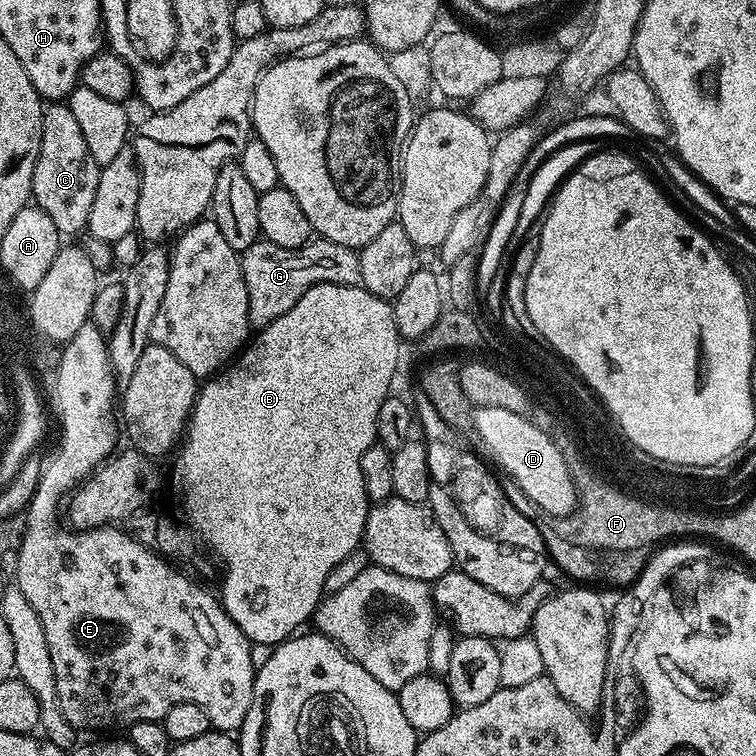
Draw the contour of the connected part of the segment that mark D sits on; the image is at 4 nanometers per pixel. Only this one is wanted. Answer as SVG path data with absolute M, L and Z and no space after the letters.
M476 408L474 412L474 429L480 435L486 451L492 460L512 476L512 484L521 489L529 501L540 508L541 513L549 517L564 517L577 508L577 490L567 472L566 462L560 453L561 448L555 445L550 437L526 417L514 410L501 408Z

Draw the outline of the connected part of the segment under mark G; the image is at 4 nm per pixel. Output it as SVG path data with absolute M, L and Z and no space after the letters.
M260 238L240 253L240 265L250 298L250 322L256 330L286 314L315 284L360 284L359 251L323 238L313 238L301 248L274 246L274 242Z

